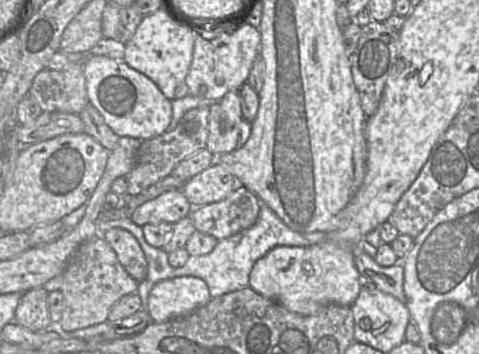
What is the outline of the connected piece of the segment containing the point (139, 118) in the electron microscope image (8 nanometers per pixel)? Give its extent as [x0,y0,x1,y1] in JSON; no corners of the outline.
[83,55,172,141]

